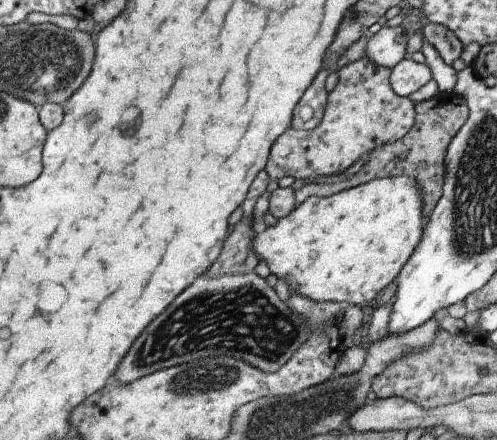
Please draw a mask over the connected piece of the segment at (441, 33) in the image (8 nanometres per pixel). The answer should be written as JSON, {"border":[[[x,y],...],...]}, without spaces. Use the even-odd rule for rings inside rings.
{"border":[[[424,22],[423,40],[432,45],[439,52],[439,57],[448,65],[459,58],[463,44],[458,37],[444,25]]]}

